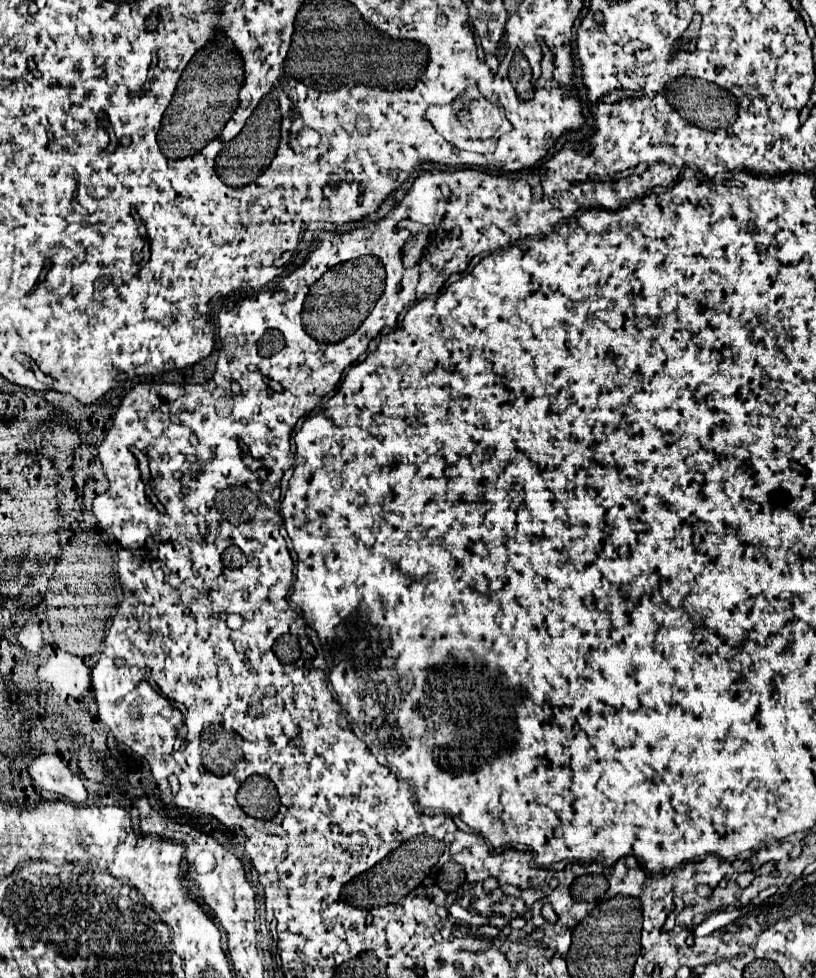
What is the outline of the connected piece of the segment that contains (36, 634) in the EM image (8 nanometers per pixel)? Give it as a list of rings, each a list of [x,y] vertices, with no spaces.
[[[28,620],[24,630],[18,634],[18,642],[28,650],[28,652],[38,652],[44,646],[42,632],[34,620]]]

